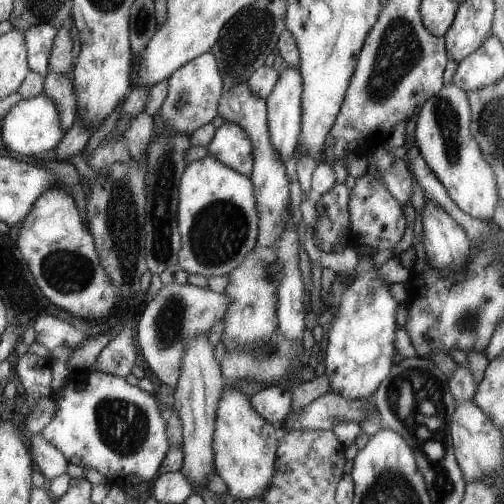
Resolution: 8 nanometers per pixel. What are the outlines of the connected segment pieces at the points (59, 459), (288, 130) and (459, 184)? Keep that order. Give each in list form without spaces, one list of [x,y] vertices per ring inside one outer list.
[[[29,433],[32,444],[32,456],[36,460],[38,471],[46,478],[53,479],[66,473],[69,460],[53,444],[50,444],[41,433]]]
[[[299,68],[282,70],[266,102],[272,148],[280,158],[288,158],[298,148],[303,118],[303,75]]]
[[[452,82],[444,84],[443,89],[419,110],[414,135],[424,162],[440,180],[452,202],[472,218],[492,220],[501,198],[496,188],[495,170],[484,158],[479,142],[471,133],[471,122],[468,92]]]

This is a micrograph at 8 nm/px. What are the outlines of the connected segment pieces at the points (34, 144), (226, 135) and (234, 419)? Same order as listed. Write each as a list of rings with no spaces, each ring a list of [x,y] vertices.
[[[38,94],[34,98],[22,99],[17,102],[4,118],[1,118],[1,138],[3,147],[14,155],[36,156],[52,150],[65,136],[60,122],[59,107],[50,96]]]
[[[225,121],[216,129],[214,138],[207,146],[208,155],[214,156],[228,168],[243,175],[250,175],[254,168],[254,144],[243,126]]]
[[[229,385],[224,388],[216,408],[215,471],[226,482],[232,496],[241,500],[252,500],[266,494],[275,474],[280,436],[279,427],[256,412],[250,396]]]

